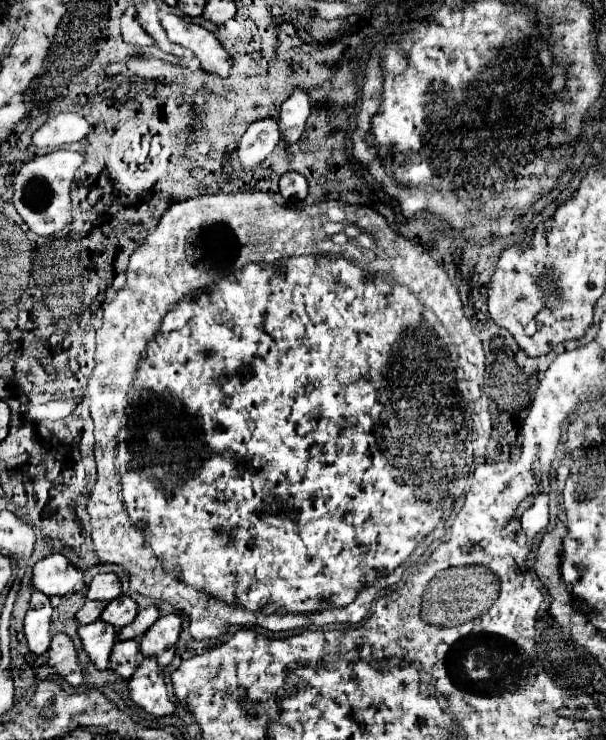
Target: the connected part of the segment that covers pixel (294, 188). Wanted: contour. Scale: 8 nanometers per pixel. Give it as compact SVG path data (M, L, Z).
M295 171L285 173L279 179L279 193L283 195L285 201L289 201L289 199L293 199L293 201L305 199L305 195L307 195L307 181L305 181L305 177L301 173L295 173Z

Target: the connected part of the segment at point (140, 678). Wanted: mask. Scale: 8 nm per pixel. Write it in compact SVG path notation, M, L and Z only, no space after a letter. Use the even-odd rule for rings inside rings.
M145 657L129 679L129 697L145 713L155 717L173 715L175 711L175 705L167 695L163 671L157 665L155 657Z

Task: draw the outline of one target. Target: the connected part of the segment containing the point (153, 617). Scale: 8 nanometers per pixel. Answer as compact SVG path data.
M145 607L145 609L141 609L141 611L137 613L137 617L135 617L133 623L129 623L129 625L123 627L123 629L119 629L117 639L119 639L119 641L137 639L137 637L141 637L157 619L159 619L159 609L157 609L157 607Z

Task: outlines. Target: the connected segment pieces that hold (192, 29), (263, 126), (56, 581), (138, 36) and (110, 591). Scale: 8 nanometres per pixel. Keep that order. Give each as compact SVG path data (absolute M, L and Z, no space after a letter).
M173 13L165 15L161 19L161 25L173 43L179 43L179 45L191 49L201 59L203 71L215 73L221 77L229 77L229 69L231 69L233 61L211 31L203 29L201 25L189 23L183 17L173 15Z
M259 119L249 125L245 135L239 143L239 159L245 167L245 171L251 171L255 165L259 165L281 141L281 131L277 121L273 119Z
M53 553L45 559L41 559L33 567L33 587L45 595L65 595L69 591L75 591L79 581L83 577L83 571L73 567L67 557L61 553Z
M133 5L127 7L127 11L121 17L121 31L123 31L123 41L133 43L133 45L153 45L153 37L145 33L145 29L137 21L137 11Z
M101 573L95 575L93 581L89 583L87 599L95 601L113 601L115 597L121 595L121 581L115 573Z

